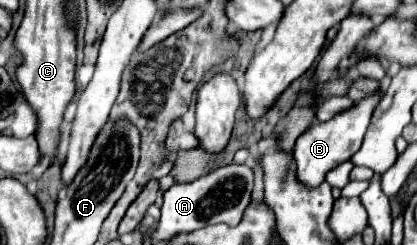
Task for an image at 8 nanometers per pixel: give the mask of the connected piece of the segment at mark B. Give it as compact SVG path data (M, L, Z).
M379 88L379 90L363 96L351 108L345 108L343 112L339 112L335 118L331 118L327 122L313 124L307 132L303 132L303 136L299 136L299 140L295 142L293 156L297 160L297 176L303 184L319 186L331 168L349 160L359 150L359 144L363 142L363 136L367 132L367 124L371 122L371 112L375 110L375 104L379 104L381 94L383 94L383 90Z

